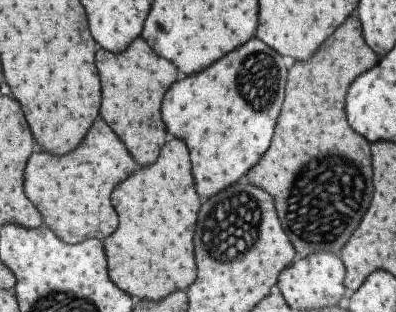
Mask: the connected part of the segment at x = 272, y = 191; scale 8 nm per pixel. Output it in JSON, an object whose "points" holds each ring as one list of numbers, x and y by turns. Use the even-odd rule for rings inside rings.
{"points":[[355,17,345,19,317,49,317,53,307,63,295,63,287,73,285,99,277,117,275,133,271,145,267,147,261,161,249,169,245,175,249,183,267,191,275,201,275,211,279,223,291,241,293,249,304,258,315,252,329,252,339,255,339,249,347,243,349,235,355,231,365,207,369,205,369,197,373,193,371,187,371,161,369,161,369,143,357,135,345,121,345,93,349,83,371,69,377,63,373,51,365,45,361,37,361,27]]}

